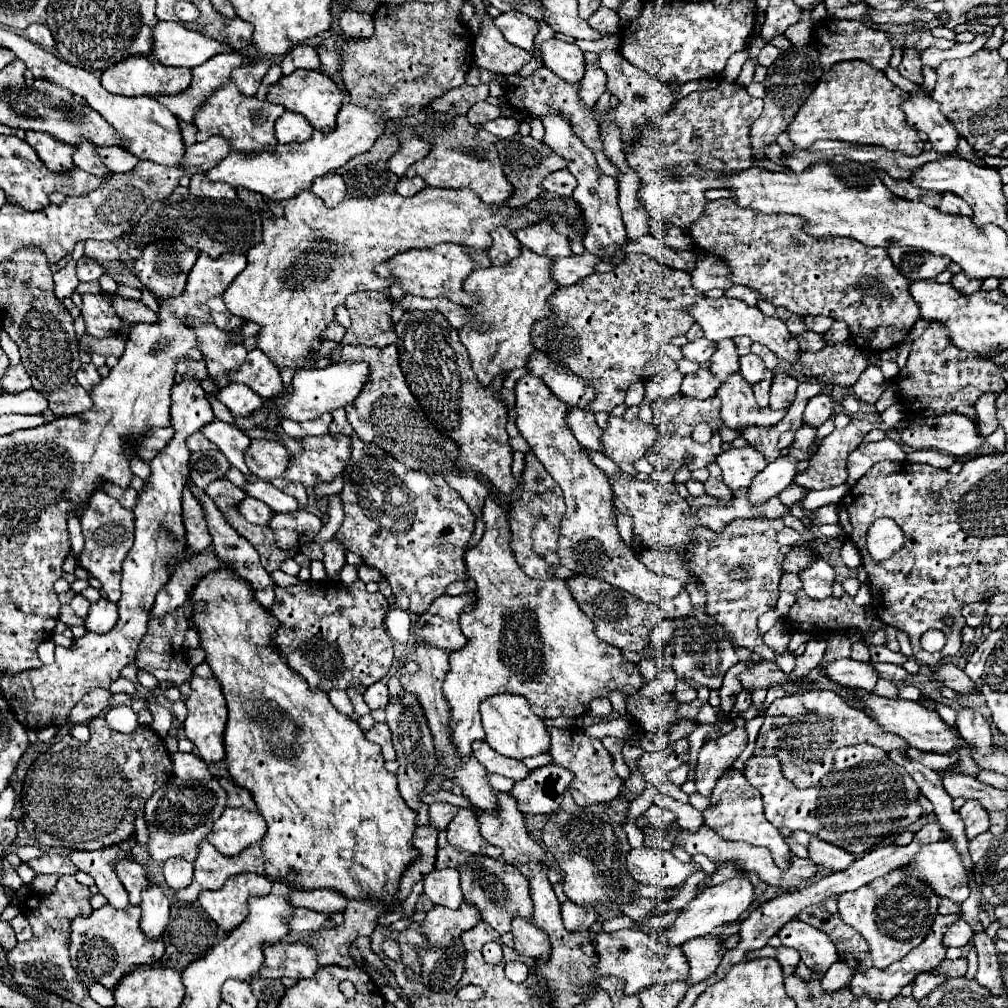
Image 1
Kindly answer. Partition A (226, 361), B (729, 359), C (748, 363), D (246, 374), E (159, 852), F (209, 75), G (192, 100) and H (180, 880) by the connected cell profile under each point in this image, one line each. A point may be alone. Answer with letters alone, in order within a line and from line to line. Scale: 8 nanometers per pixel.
A
B
C
D
E
F G
H

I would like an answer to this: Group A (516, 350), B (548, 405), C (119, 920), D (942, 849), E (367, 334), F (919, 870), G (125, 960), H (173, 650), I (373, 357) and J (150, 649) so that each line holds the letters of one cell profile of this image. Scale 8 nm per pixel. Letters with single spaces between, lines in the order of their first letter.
A
B
C G
D F
E
H J
I

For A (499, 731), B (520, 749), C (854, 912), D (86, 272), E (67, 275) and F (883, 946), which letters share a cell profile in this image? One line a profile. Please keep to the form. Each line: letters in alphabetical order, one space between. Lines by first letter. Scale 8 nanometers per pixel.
A B
C F
D
E

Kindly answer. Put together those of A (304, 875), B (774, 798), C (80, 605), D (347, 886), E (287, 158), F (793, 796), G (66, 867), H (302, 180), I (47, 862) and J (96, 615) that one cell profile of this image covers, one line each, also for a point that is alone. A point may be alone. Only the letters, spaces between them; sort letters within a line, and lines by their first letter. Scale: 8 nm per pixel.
A D
B F
C
E H
G I
J

